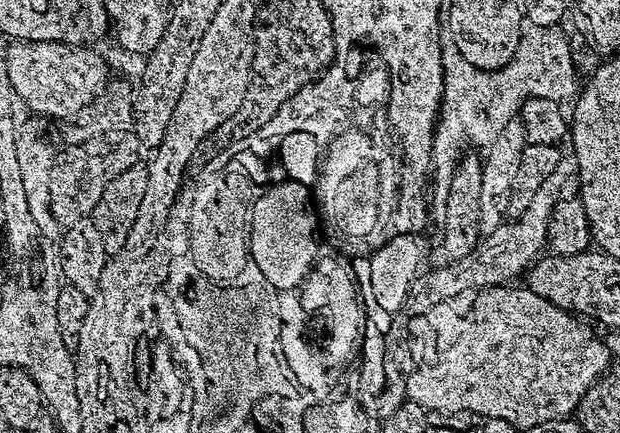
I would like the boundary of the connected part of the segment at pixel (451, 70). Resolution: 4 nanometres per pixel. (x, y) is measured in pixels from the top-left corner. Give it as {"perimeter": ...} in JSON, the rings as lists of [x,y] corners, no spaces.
{"perimeter":[[[524,23],[515,56],[502,70],[478,70],[463,60],[453,46],[442,51],[444,90],[432,142],[436,182],[445,182],[445,174],[453,174],[457,169],[465,141],[488,148],[507,124],[518,117],[528,99],[539,97],[562,103],[576,95],[579,81],[575,78],[573,52],[568,38],[560,30],[557,26]]]}

